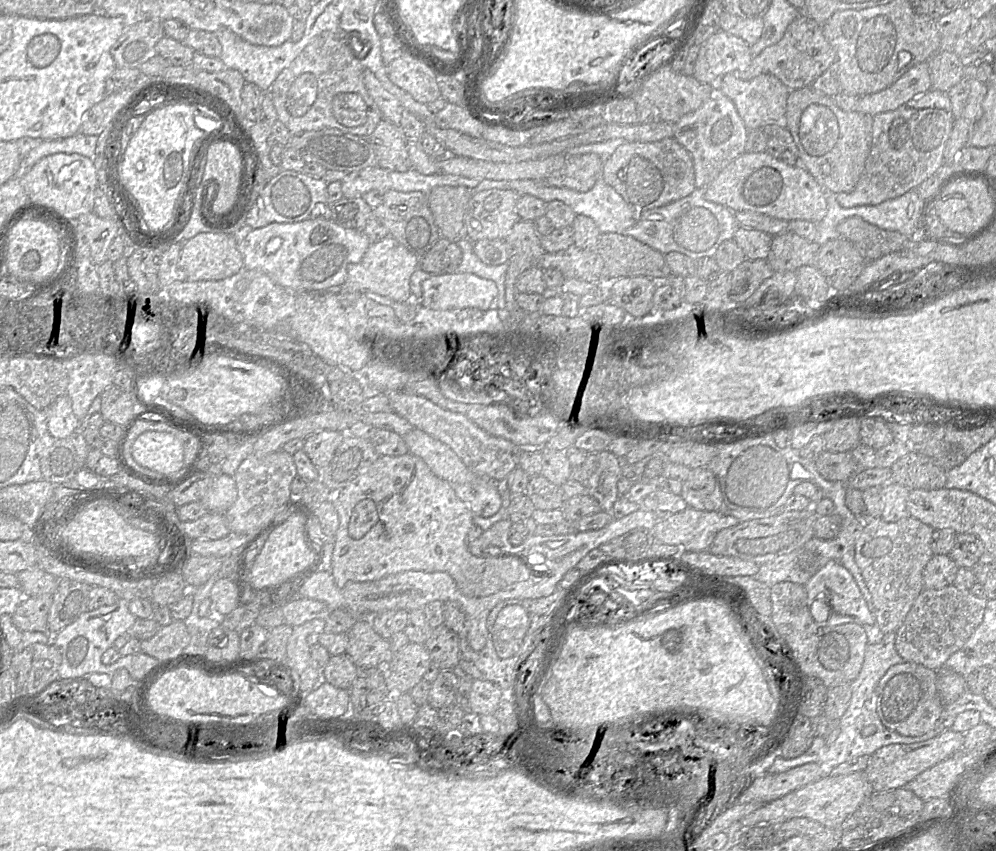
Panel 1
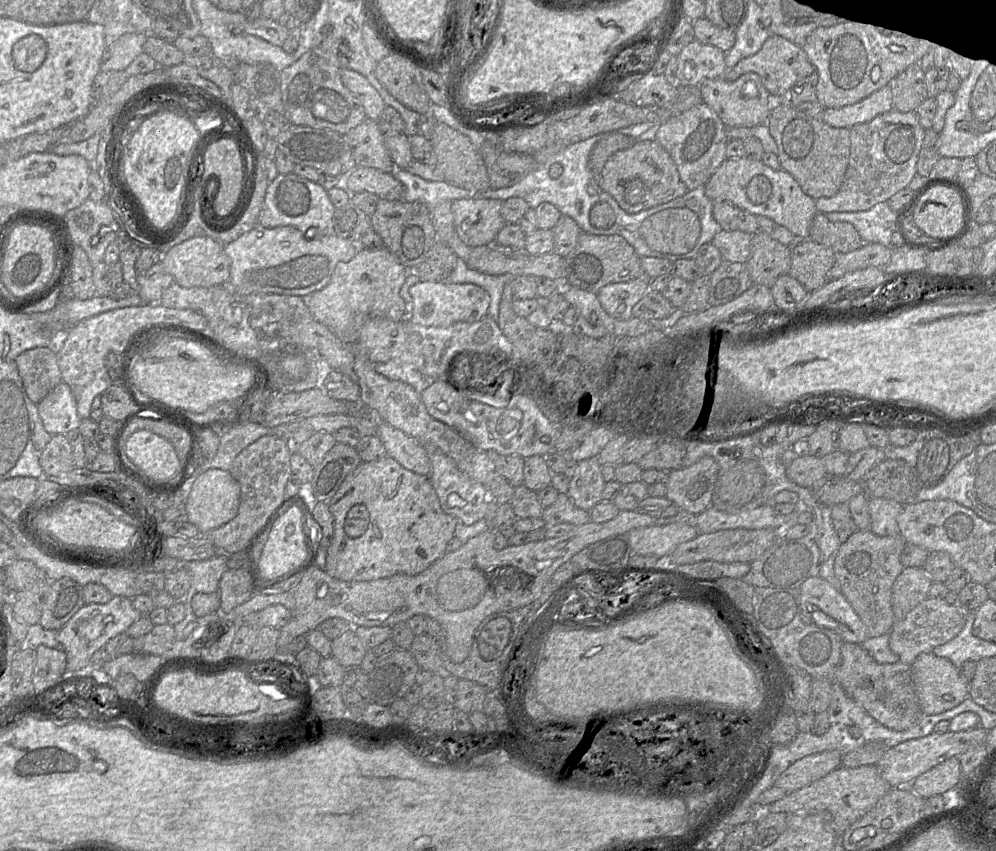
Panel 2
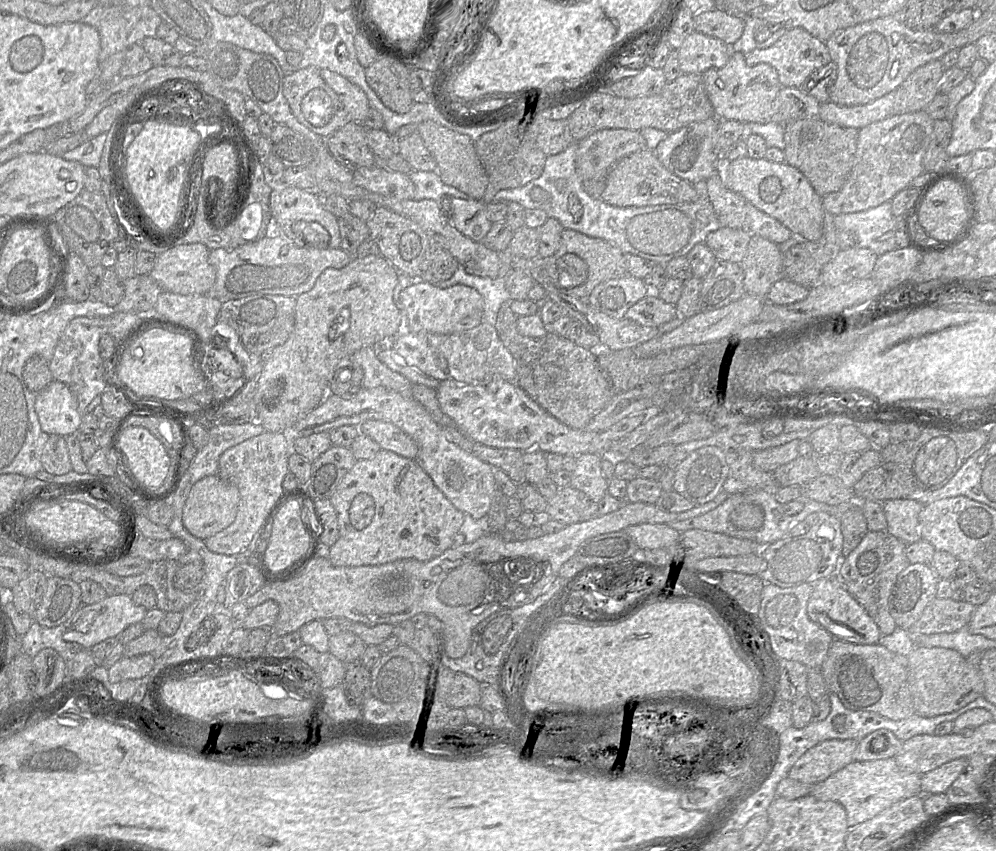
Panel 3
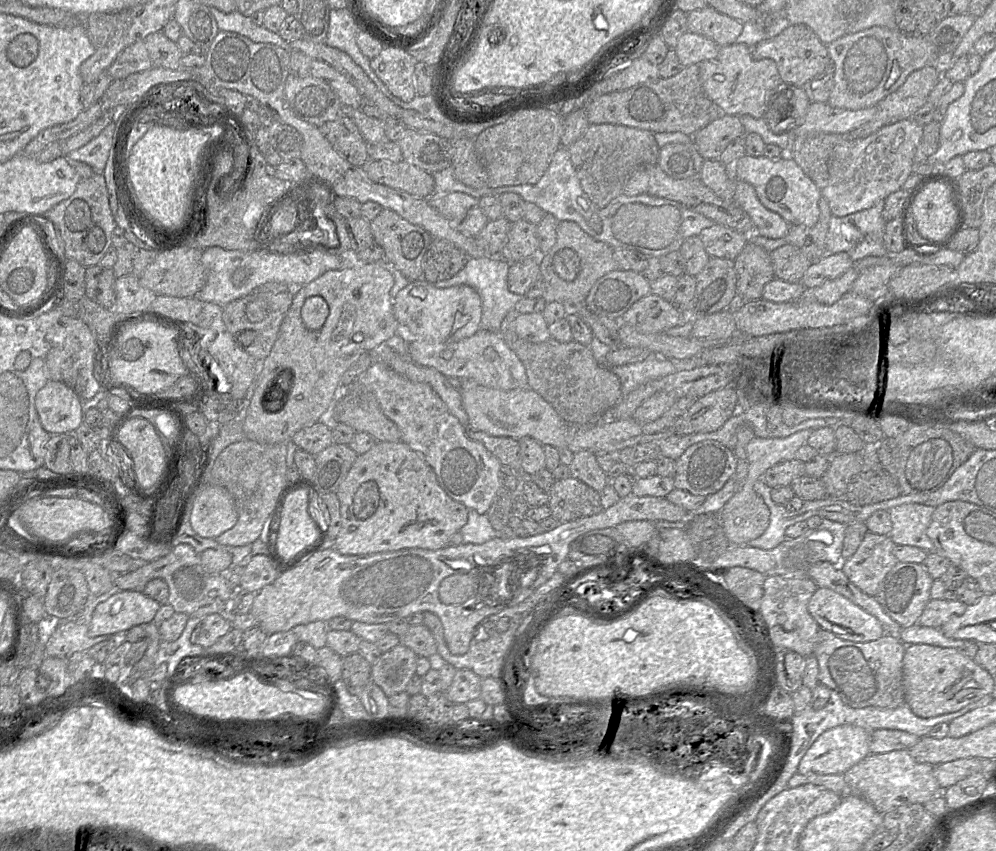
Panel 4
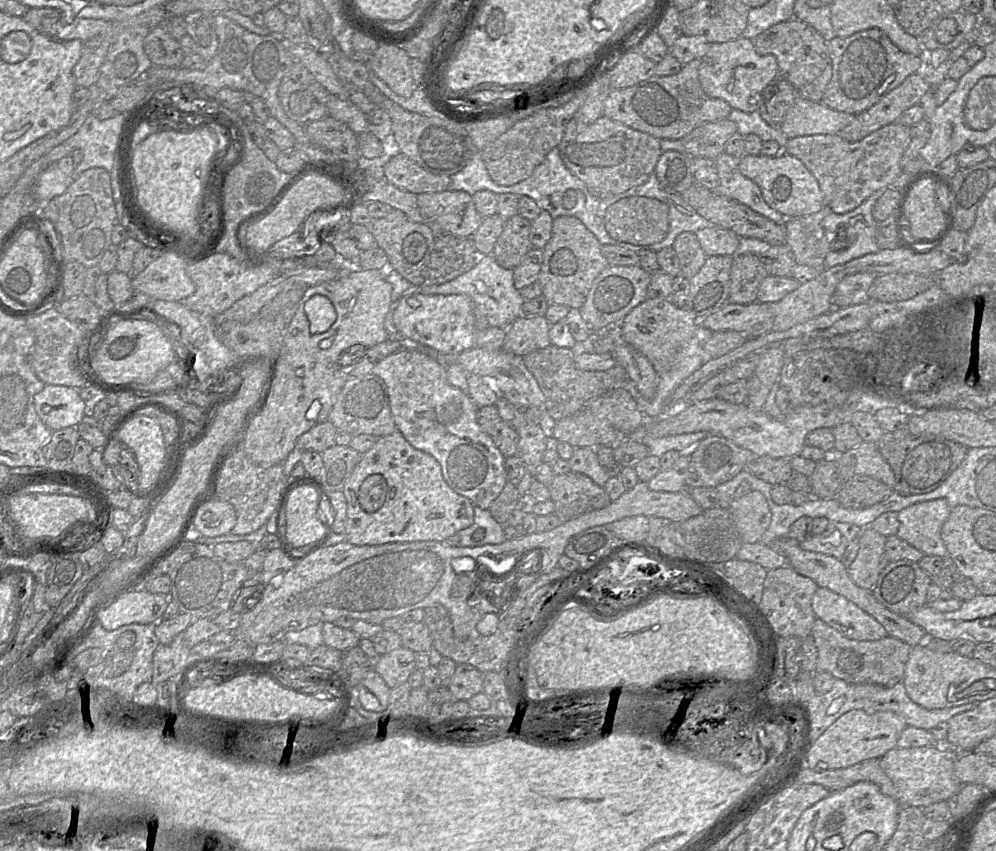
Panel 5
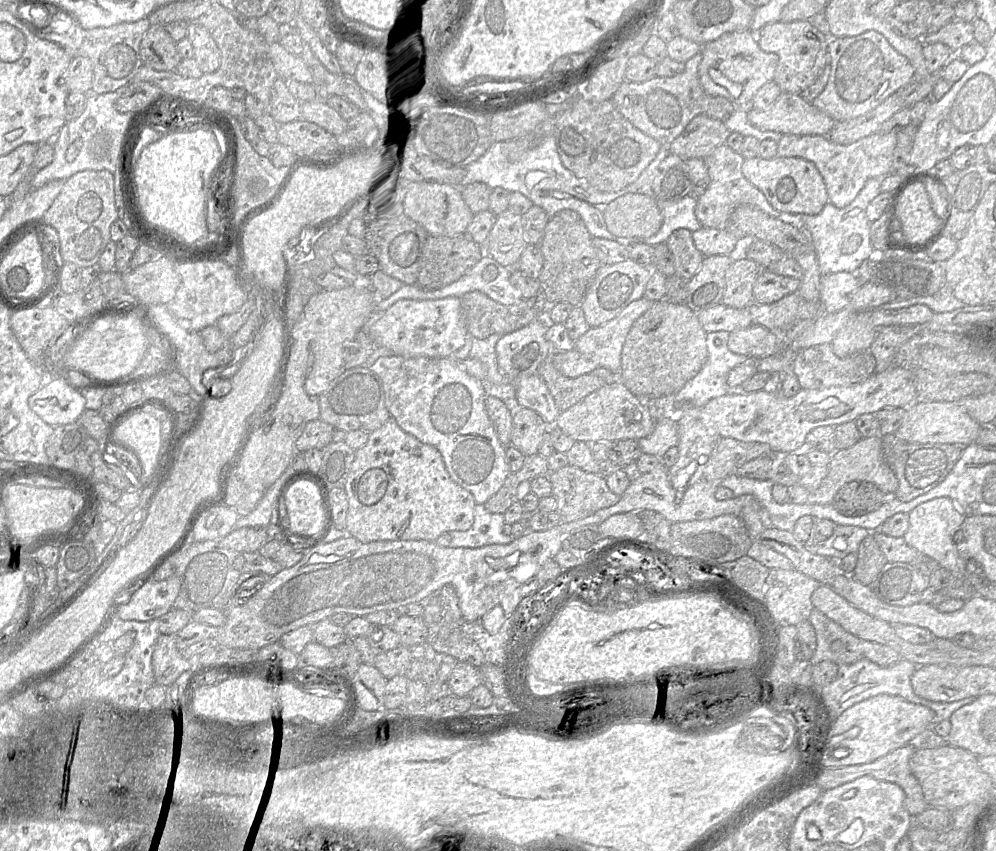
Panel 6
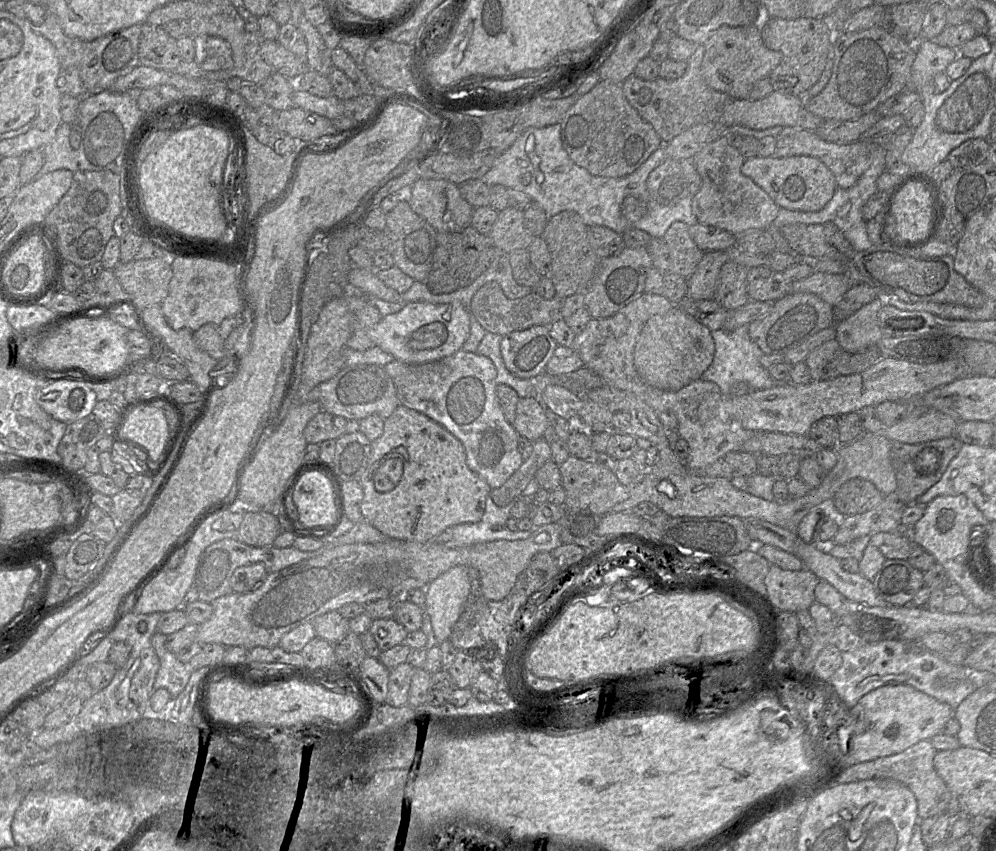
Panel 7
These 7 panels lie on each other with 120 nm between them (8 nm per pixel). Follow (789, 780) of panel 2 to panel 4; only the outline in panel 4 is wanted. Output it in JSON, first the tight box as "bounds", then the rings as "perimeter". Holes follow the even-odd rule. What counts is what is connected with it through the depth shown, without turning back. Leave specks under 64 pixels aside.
{"bounds":[798,725,870,774],"perimeter":[[[840,725],[822,733],[798,765],[798,773],[844,774],[870,754],[870,733],[855,725]]]}

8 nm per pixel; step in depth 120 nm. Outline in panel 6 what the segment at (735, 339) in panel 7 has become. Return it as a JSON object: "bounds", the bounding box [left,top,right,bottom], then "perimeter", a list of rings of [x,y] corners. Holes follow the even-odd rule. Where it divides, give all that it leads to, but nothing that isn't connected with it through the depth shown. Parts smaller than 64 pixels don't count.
{"bounds":[673,331,748,409],"perimeter":[[[727,331],[706,333],[708,358],[698,374],[689,380],[681,390],[673,394],[675,396],[675,409],[681,407],[681,405],[693,405],[702,408],[713,398],[733,394],[735,392],[742,392],[741,389],[734,389],[730,387],[727,384],[727,378],[730,371],[739,364],[745,362],[748,357],[729,350],[727,347],[729,335],[730,332]],[[715,339],[720,340],[720,345],[716,345],[714,343]]]}

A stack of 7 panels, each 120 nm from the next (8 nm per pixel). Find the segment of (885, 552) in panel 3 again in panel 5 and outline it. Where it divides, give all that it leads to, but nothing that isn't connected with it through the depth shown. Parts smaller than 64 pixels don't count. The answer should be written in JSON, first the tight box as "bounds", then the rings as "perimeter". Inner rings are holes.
{"bounds":[847,527,889,590],"perimeter":[[[871,527],[862,529],[859,536],[859,550],[857,556],[847,568],[849,577],[857,586],[866,590],[872,590],[881,571],[889,563],[885,556],[885,539],[885,536],[879,534]]]}

